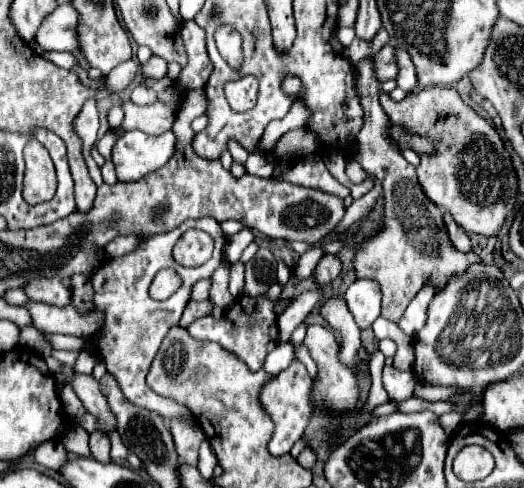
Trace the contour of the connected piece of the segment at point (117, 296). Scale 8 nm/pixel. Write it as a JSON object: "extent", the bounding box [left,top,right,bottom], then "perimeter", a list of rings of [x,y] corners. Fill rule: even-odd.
{"extent":[92,219,226,427],"perimeter":[[[216,219],[188,221],[188,223],[182,223],[180,227],[176,227],[174,231],[168,231],[168,233],[138,235],[138,245],[134,251],[130,251],[122,257],[108,257],[98,267],[98,271],[92,275],[92,287],[94,287],[92,307],[94,307],[94,311],[102,313],[102,327],[98,329],[98,337],[94,343],[94,355],[106,363],[108,373],[118,379],[122,393],[130,403],[144,407],[144,409],[150,409],[150,411],[156,411],[166,421],[180,417],[186,423],[190,423],[192,427],[198,427],[196,419],[190,415],[188,407],[182,407],[182,403],[176,403],[174,399],[166,399],[166,397],[154,393],[146,385],[146,373],[148,373],[148,367],[150,367],[162,339],[180,321],[180,315],[182,315],[186,303],[190,301],[192,285],[204,277],[210,277],[216,271],[216,267],[222,263],[224,241],[226,241],[226,237],[224,237],[220,223]],[[190,227],[206,231],[208,235],[212,235],[212,239],[216,243],[212,259],[206,261],[206,265],[196,267],[196,269],[186,269],[186,267],[178,265],[172,257],[174,243]],[[164,267],[172,267],[182,277],[182,287],[170,299],[154,301],[148,295],[148,287],[150,287],[154,275]]]}

